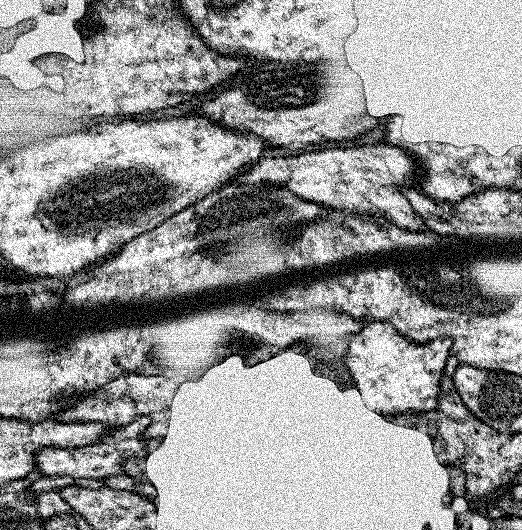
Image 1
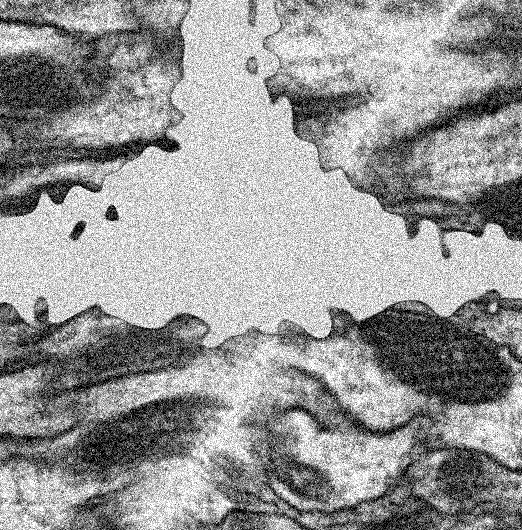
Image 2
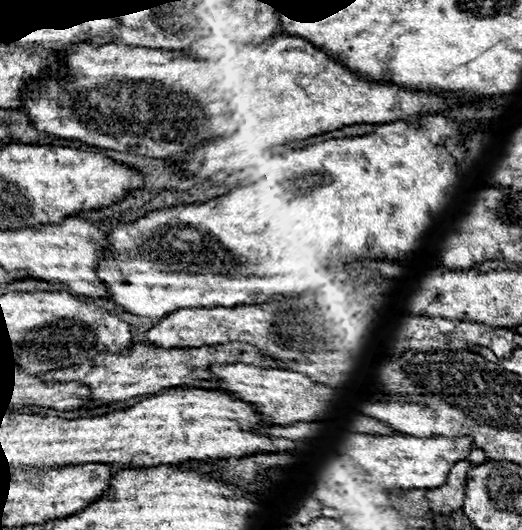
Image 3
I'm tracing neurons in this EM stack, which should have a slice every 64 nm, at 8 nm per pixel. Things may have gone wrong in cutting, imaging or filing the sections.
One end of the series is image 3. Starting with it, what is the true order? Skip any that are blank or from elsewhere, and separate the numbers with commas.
3, 2, 1

